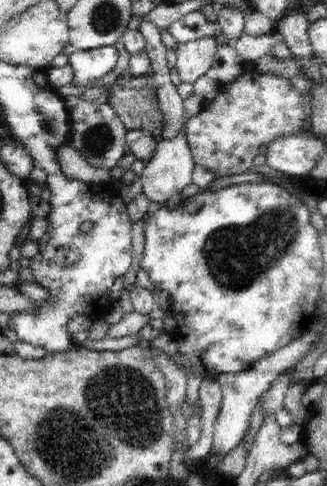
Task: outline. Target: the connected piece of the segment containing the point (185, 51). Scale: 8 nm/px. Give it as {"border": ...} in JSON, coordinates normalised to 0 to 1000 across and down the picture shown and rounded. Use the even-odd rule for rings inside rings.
{"border":[[[639,74],[569,91],[544,91],[535,138],[554,169],[587,173],[609,156],[627,152],[648,136],[667,93],[661,80]]]}

